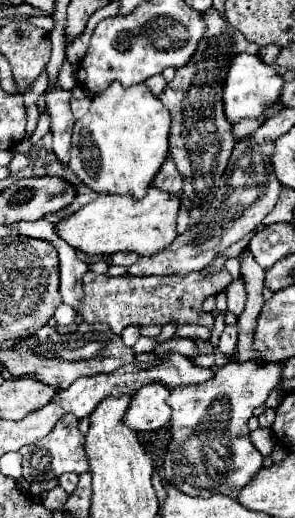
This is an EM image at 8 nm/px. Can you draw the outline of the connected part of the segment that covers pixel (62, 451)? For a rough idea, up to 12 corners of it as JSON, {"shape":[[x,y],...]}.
{"shape":[[75,414],[23,446],[23,478],[43,482],[89,472]]}

